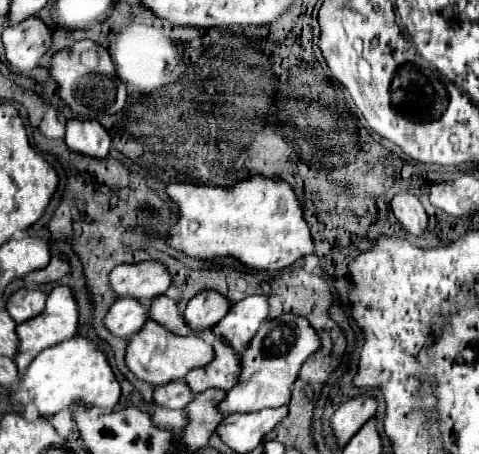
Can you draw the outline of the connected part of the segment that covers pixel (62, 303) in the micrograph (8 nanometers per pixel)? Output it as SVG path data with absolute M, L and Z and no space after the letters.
M54 287L46 299L46 309L42 311L42 315L28 319L26 323L16 325L16 335L18 335L18 355L16 355L16 367L22 373L34 359L34 355L38 355L38 351L58 345L66 339L72 339L78 331L78 305L72 297L72 291L68 287Z

